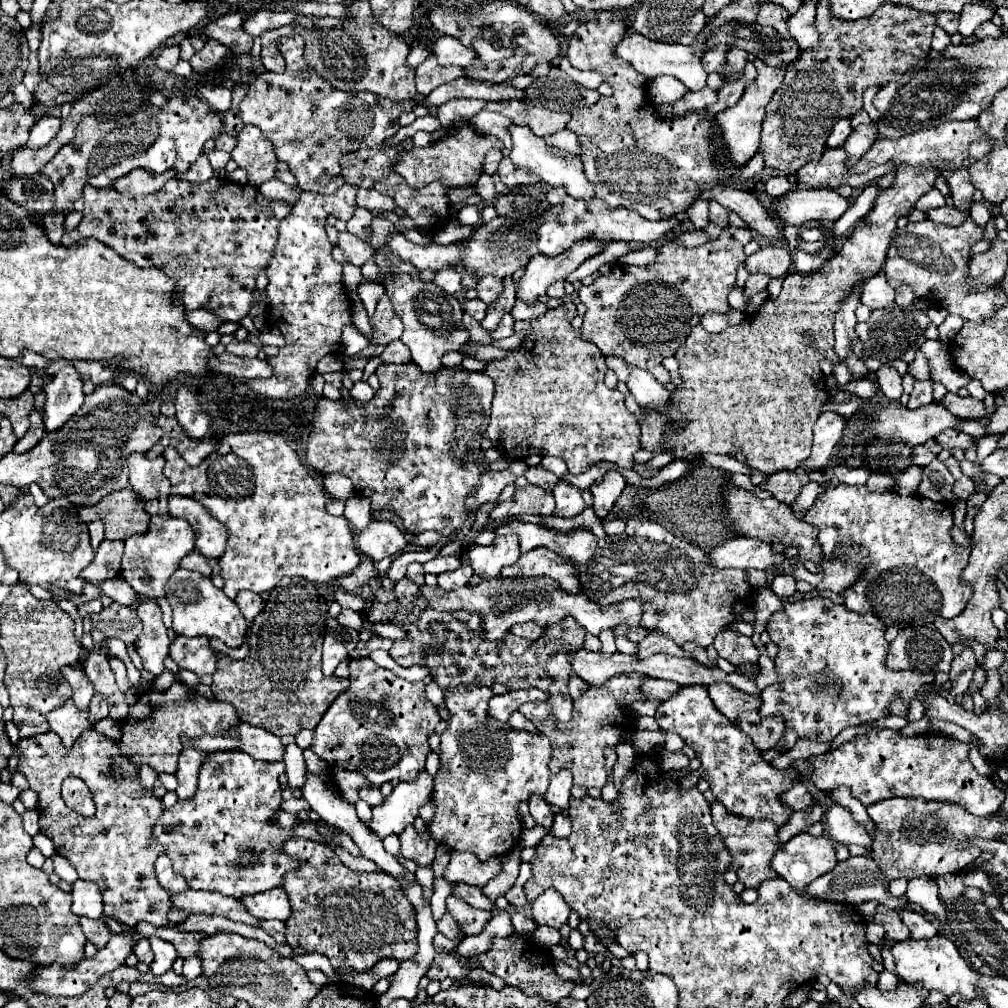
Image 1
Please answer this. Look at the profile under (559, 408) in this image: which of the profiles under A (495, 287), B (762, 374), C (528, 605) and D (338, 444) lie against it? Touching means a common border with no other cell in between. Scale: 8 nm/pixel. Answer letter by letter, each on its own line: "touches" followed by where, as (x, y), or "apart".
A: apart
B: touches (640, 433)
C: apart
D: touches (492, 399)

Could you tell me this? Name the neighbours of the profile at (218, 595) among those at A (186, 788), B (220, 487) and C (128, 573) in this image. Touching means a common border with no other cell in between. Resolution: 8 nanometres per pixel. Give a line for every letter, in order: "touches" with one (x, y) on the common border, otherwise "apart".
A: apart
B: touches (226, 595)
C: touches (167, 581)

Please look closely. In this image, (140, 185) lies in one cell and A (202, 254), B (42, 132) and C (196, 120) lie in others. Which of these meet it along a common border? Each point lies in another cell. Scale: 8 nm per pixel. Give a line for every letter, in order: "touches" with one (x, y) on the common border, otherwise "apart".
A: touches (143, 194)
B: apart
C: touches (147, 170)

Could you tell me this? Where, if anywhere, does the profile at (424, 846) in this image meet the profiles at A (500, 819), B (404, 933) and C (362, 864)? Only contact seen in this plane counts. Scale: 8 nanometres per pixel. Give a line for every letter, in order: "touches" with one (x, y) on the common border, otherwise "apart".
A: touches (430, 838)
B: apart
C: apart

